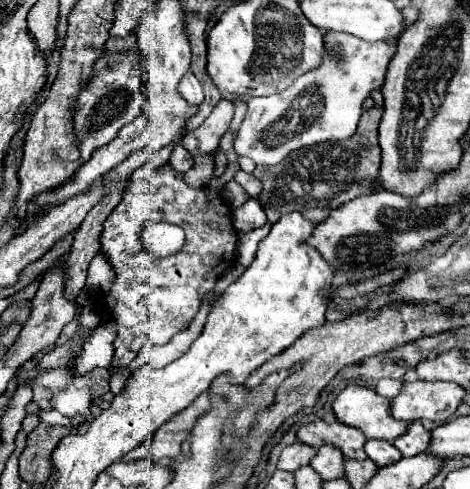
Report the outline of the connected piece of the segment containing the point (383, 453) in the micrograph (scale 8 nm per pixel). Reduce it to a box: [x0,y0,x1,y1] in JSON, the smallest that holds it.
[366,439,402,467]

